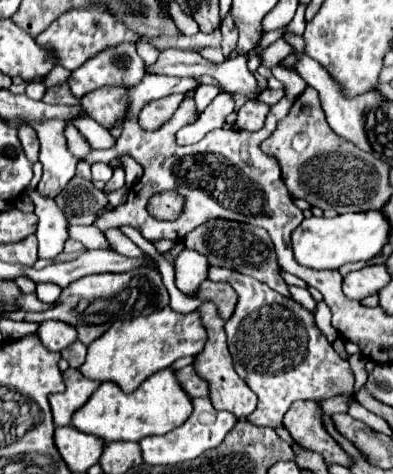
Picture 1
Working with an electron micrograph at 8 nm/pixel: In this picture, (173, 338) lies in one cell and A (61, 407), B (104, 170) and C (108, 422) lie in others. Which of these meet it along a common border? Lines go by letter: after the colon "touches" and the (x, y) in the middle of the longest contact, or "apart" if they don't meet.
A: touches (89, 377)
B: apart
C: touches (136, 387)

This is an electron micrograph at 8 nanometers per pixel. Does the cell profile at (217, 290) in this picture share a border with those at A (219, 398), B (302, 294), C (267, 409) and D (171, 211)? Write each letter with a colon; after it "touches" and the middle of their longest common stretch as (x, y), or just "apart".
A: touches (216, 308)
B: apart
C: touches (233, 289)
D: apart

